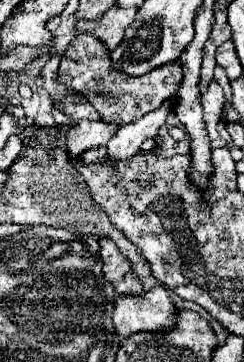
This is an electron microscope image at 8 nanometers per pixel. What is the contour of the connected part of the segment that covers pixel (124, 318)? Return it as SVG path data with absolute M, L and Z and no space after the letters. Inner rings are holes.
M153 288L139 298L117 296L113 306L113 326L119 338L127 338L143 330L163 330L163 326L171 326L171 314L177 310L169 292L163 288Z

